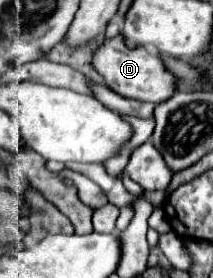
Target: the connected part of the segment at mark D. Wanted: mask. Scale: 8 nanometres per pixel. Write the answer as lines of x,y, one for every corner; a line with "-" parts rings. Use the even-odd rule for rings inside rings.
122,35
104,41
104,45
94,55
94,69
104,77
106,85
114,93
128,97
128,99
150,101
150,103
158,105
174,95
174,75
170,75
170,71
166,71
166,67
162,67
162,59
158,55
148,53
144,47
128,49
124,45

